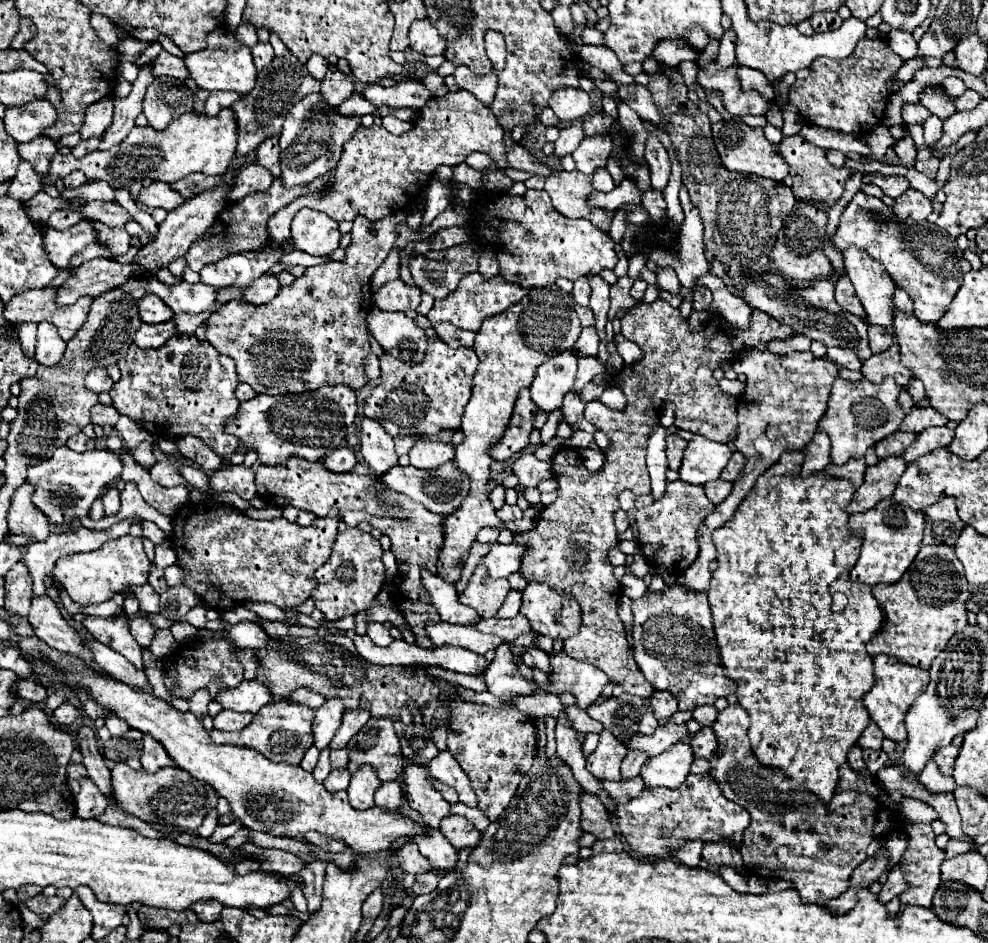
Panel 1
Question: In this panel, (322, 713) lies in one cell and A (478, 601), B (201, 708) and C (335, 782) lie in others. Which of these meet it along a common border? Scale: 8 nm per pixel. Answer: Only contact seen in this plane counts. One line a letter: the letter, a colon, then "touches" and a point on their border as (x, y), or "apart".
A: apart
B: apart
C: apart

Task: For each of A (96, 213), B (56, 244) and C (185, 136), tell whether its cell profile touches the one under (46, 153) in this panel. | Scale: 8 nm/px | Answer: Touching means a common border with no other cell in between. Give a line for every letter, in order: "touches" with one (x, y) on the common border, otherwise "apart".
A: apart
B: apart
C: touches (50, 163)

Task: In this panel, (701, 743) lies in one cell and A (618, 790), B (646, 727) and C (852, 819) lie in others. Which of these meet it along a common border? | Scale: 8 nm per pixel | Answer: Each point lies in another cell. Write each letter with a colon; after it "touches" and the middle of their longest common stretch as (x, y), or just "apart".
A: apart
B: apart
C: touches (715, 739)

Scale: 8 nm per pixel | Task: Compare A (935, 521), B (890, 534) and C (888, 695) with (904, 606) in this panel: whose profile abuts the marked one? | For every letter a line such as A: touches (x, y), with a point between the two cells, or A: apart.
A: touches (938, 544)
B: touches (902, 575)
C: touches (901, 661)

